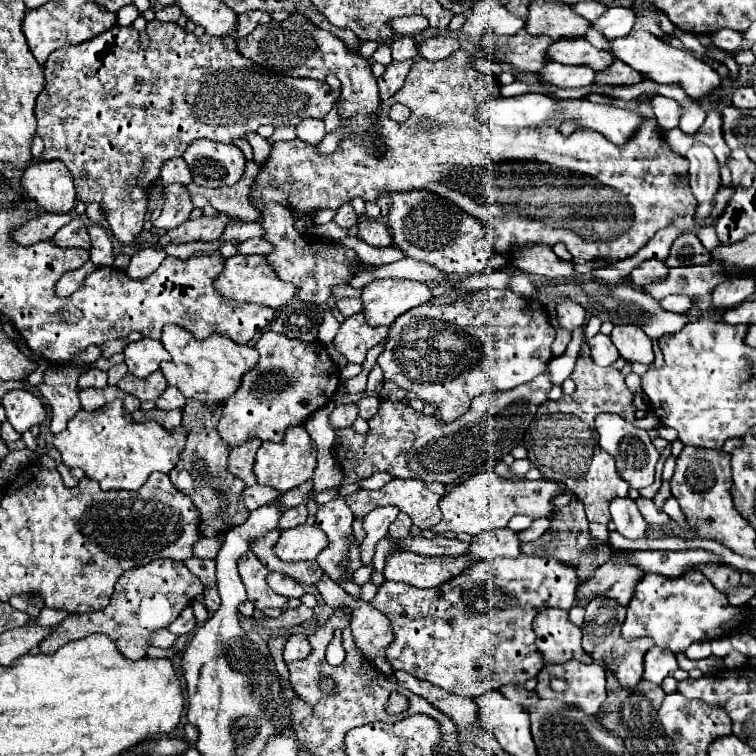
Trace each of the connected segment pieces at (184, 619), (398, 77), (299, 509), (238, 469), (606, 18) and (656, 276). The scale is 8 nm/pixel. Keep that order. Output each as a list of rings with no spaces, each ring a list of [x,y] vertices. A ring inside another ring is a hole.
[[[186,606],[186,608],[182,610],[182,614],[176,618],[176,622],[170,624],[168,630],[174,632],[176,636],[194,632],[194,630],[196,630],[196,618],[194,618],[194,612],[192,612],[192,606]]]
[[[392,60],[388,66],[386,66],[386,72],[378,78],[378,88],[380,88],[380,98],[386,100],[390,98],[396,90],[400,90],[404,86],[404,80],[406,80],[406,74],[410,72],[410,66],[412,66],[412,60]]]
[[[302,504],[302,506],[294,506],[294,508],[288,508],[284,514],[282,514],[282,520],[280,520],[280,530],[286,530],[286,528],[294,528],[294,526],[300,526],[304,524],[308,518],[308,508]]]
[[[248,438],[242,446],[236,446],[234,450],[230,450],[230,458],[228,458],[228,470],[242,478],[246,486],[256,484],[256,476],[252,472],[254,466],[254,454],[260,448],[262,440],[260,438]]]
[[[616,6],[616,8],[610,8],[604,16],[600,16],[598,20],[592,22],[592,26],[596,30],[600,30],[606,38],[620,38],[620,36],[626,36],[632,26],[634,26],[634,20],[638,16],[638,8],[636,6],[630,6],[630,10],[626,10],[624,6]]]
[[[646,260],[640,264],[640,268],[634,268],[630,274],[632,284],[638,288],[662,282],[662,280],[666,280],[666,276],[668,276],[668,268],[660,260]]]

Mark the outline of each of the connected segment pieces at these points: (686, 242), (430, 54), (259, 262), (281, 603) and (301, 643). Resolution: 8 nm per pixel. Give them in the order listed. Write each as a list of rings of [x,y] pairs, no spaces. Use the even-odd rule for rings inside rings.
[[[680,234],[670,248],[666,266],[694,266],[694,250],[706,250],[694,234]]]
[[[438,34],[434,38],[426,38],[418,44],[418,52],[422,58],[434,62],[434,60],[442,60],[442,58],[450,58],[450,54],[454,50],[460,48],[460,42],[454,36],[448,34]]]
[[[240,254],[224,260],[224,270],[222,274],[218,274],[218,278],[214,278],[214,288],[222,292],[226,300],[234,300],[242,304],[262,304],[270,308],[280,308],[288,304],[296,292],[292,284],[286,284],[276,278],[270,266],[266,266],[264,256],[240,256]]]
[[[248,552],[248,554],[244,554],[240,558],[238,570],[240,570],[242,582],[244,582],[246,592],[248,592],[248,600],[258,610],[266,610],[266,608],[280,608],[280,610],[284,610],[286,608],[288,600],[284,596],[278,596],[266,582],[270,570],[266,570],[266,566],[252,552]]]
[[[306,634],[290,636],[290,640],[286,642],[286,648],[284,648],[284,660],[294,662],[294,660],[304,660],[308,656],[310,656],[310,642],[308,642]]]

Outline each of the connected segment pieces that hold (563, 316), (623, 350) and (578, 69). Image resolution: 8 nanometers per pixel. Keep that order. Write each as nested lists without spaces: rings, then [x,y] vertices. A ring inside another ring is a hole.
[[[570,298],[556,304],[556,314],[558,314],[558,324],[570,332],[584,322],[584,308],[574,304],[574,300]]]
[[[614,326],[610,338],[626,362],[646,366],[654,364],[652,338],[640,326]]]
[[[548,62],[548,66],[544,66],[538,74],[560,88],[590,86],[596,78],[596,70],[590,66],[562,66],[560,62]]]

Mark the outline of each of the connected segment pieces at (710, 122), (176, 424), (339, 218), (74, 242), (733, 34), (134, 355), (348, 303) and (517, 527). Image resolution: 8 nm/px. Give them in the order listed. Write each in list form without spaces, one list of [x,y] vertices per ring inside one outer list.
[[[710,110],[706,114],[704,124],[700,126],[698,134],[694,134],[694,142],[698,144],[706,144],[718,158],[718,162],[722,166],[728,166],[728,158],[730,158],[730,148],[726,146],[724,138],[722,138],[722,120],[720,120],[720,112]]]
[[[154,408],[154,410],[150,410],[150,412],[136,410],[136,412],[132,414],[132,418],[134,418],[136,422],[154,420],[154,422],[162,424],[162,428],[166,428],[166,430],[170,430],[170,432],[176,430],[176,428],[180,428],[180,424],[182,424],[182,412],[178,412],[178,410],[172,410],[172,412],[162,412],[162,410],[158,410],[158,408]]]
[[[342,204],[342,206],[338,208],[336,216],[334,216],[334,222],[336,222],[340,228],[350,230],[350,228],[358,222],[358,218],[356,218],[356,214],[354,214],[354,208],[352,208],[350,204]]]
[[[74,218],[70,224],[60,228],[58,234],[52,238],[52,242],[56,246],[62,246],[62,248],[74,248],[74,246],[90,248],[88,230],[86,230],[86,224],[80,218]]]
[[[722,28],[722,30],[716,30],[712,36],[712,44],[720,50],[728,50],[728,52],[736,52],[740,50],[742,46],[742,34],[736,32],[736,30],[730,30],[730,28]]]
[[[142,338],[138,342],[130,342],[124,348],[124,362],[130,370],[130,374],[138,378],[146,378],[148,374],[156,372],[160,368],[162,360],[170,360],[160,340]]]
[[[342,298],[336,302],[336,308],[348,318],[356,312],[362,312],[362,300],[360,298]]]
[[[518,514],[518,516],[514,516],[514,518],[508,522],[508,528],[514,530],[514,532],[520,532],[520,530],[526,530],[530,524],[532,524],[532,518],[530,518],[530,516]]]

